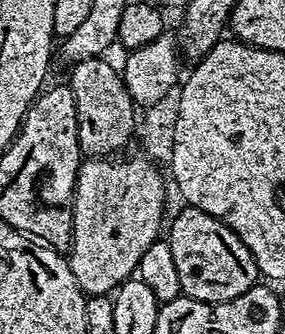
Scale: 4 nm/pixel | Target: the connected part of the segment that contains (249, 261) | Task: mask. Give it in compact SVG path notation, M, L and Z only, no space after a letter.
M183 206L179 217L172 224L170 221L169 232L170 228L169 243L177 275L181 277L182 295L192 296L206 304L220 304L245 294L245 290L252 288L260 279L257 262L253 254L249 254L245 242L241 242L225 222L213 218L213 214Z

